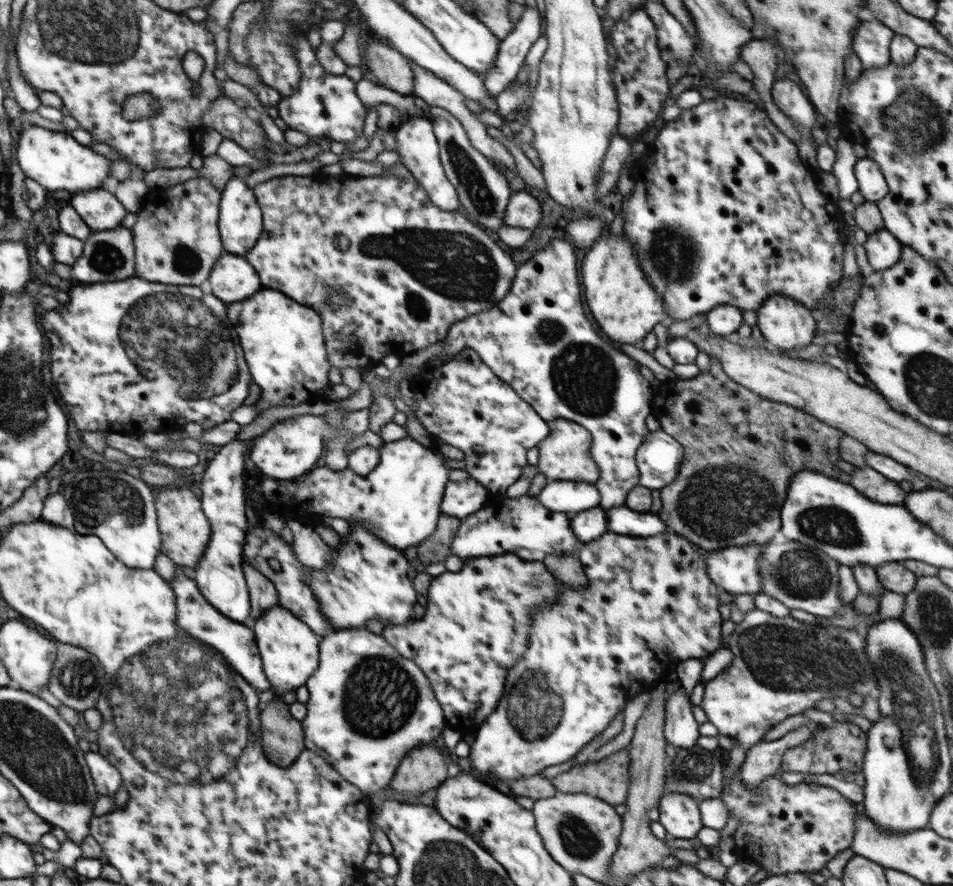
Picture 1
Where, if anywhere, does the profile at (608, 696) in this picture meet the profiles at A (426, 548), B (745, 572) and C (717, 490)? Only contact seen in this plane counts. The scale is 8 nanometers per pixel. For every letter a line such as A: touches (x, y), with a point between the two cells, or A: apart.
A: apart
B: touches (706, 569)
C: touches (683, 537)

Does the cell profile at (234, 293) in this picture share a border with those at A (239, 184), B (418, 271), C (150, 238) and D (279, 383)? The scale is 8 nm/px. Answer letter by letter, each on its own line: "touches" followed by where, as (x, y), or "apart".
A: touches (233, 253)
B: touches (254, 269)
C: touches (213, 265)
D: touches (246, 298)

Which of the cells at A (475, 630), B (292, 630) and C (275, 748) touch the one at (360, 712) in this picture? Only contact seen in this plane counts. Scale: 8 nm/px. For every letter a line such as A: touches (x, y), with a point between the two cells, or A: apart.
A: touches (421, 671)
B: touches (317, 665)
C: touches (303, 733)

